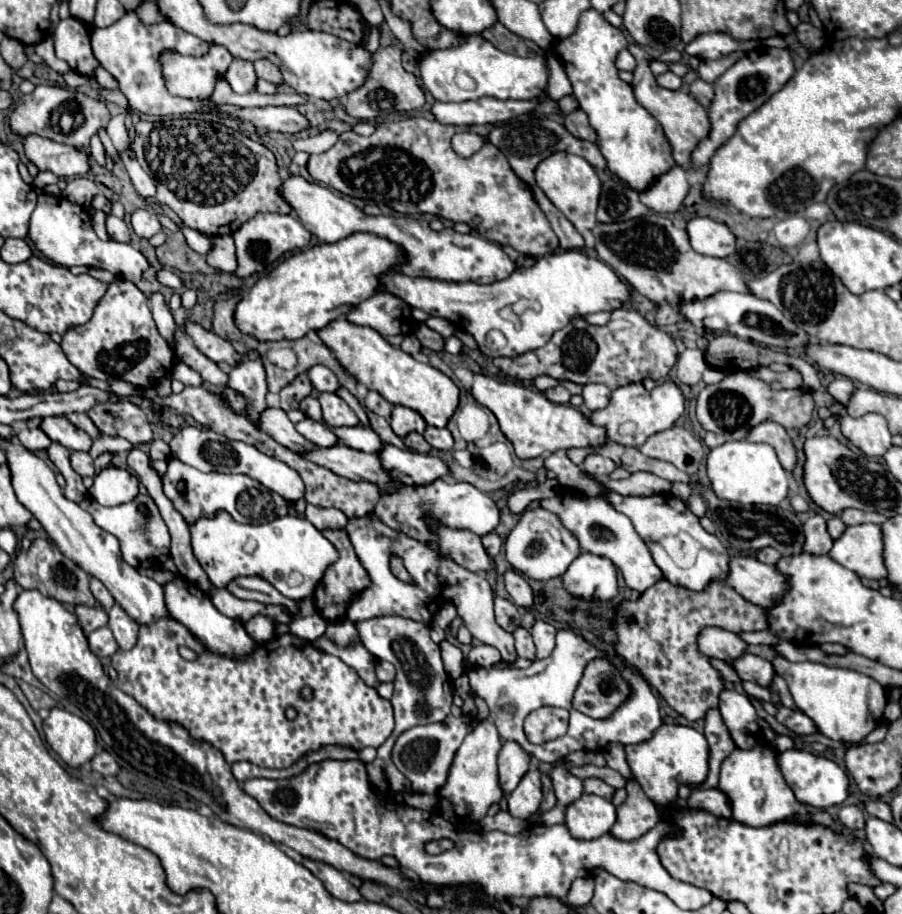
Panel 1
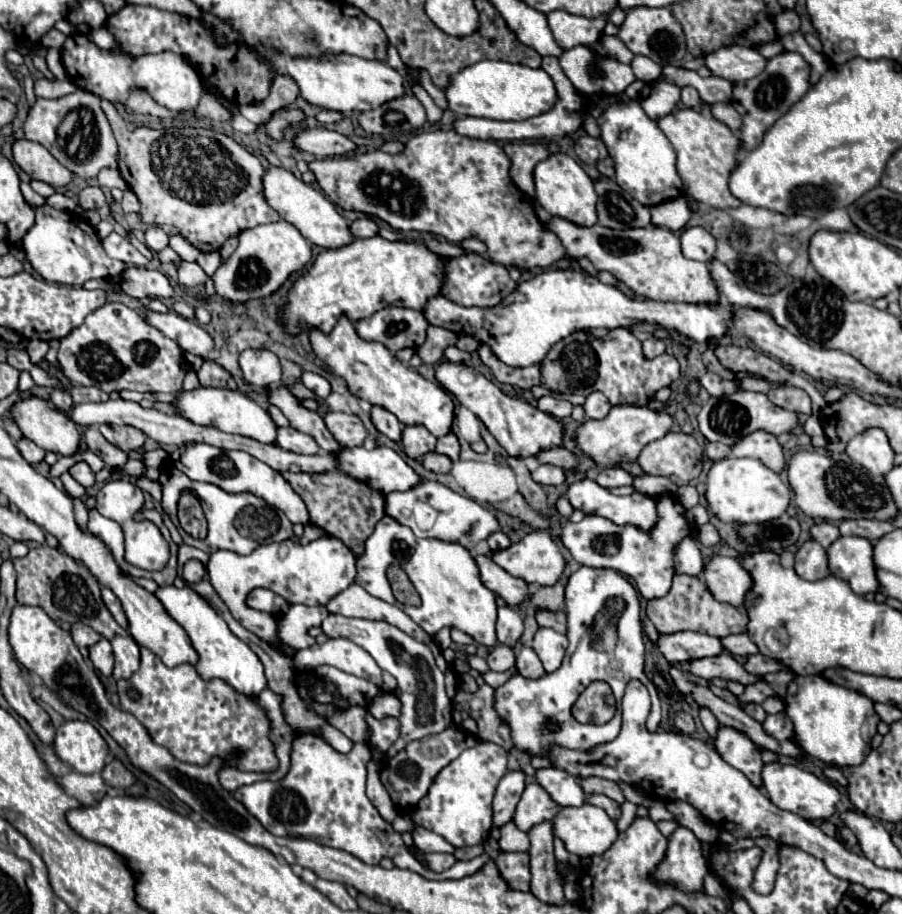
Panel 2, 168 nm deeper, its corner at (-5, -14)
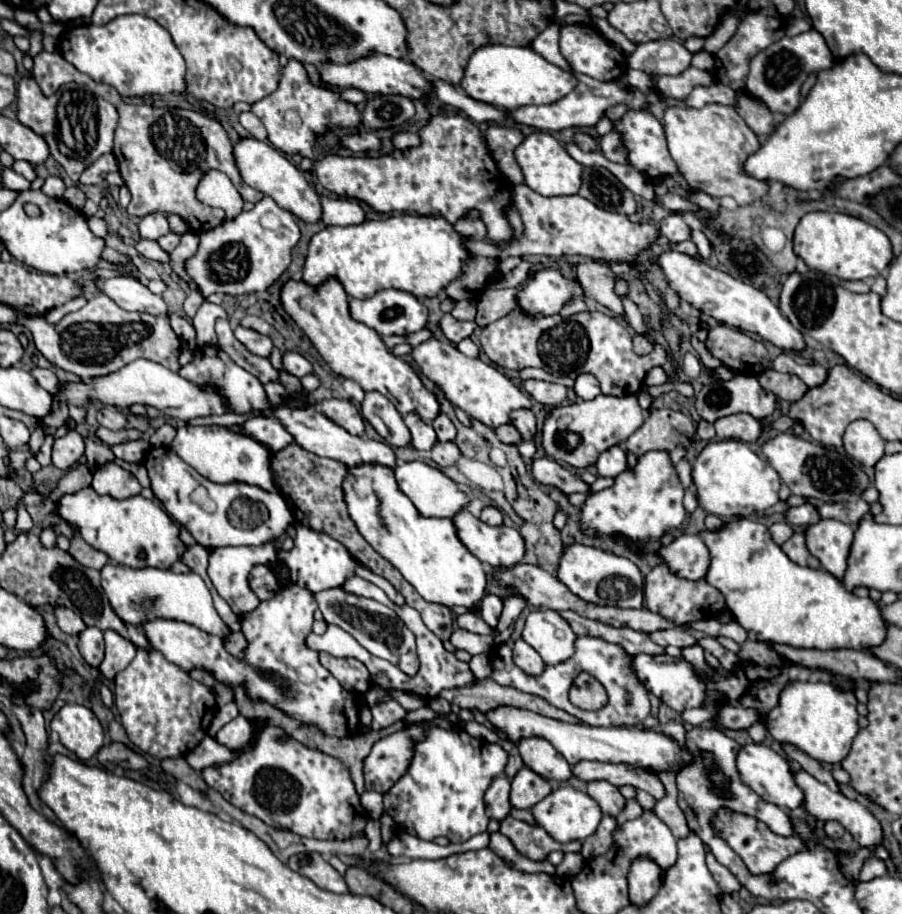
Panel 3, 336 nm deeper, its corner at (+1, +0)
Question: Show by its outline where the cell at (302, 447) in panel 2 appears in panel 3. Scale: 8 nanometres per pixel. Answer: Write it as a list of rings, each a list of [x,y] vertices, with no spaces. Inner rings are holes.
[[[253,417],[247,419],[241,429],[261,445],[265,445],[271,453],[277,453],[279,449],[287,447],[293,443],[291,433],[277,421],[277,419],[267,419],[267,417]]]

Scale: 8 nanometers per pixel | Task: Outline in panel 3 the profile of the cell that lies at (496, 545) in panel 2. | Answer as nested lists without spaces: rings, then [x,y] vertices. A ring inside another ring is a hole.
[[[489,505],[489,507],[483,507],[483,511],[481,511],[481,521],[489,523],[489,525],[501,525],[501,523],[503,523],[503,515],[501,515],[501,511],[499,511],[497,507]]]

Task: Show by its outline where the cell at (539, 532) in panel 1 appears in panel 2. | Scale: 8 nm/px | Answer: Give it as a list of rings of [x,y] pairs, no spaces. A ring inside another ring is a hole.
[[[531,531],[529,535],[525,535],[521,541],[511,545],[509,549],[493,553],[491,559],[499,567],[503,567],[509,575],[521,577],[525,583],[539,583],[547,587],[557,583],[557,579],[563,575],[563,569],[565,569],[565,557],[549,531]]]

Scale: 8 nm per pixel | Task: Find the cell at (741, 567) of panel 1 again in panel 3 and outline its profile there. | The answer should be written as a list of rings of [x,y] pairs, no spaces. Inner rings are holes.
[[[679,535],[669,545],[661,545],[657,555],[667,561],[671,573],[679,577],[699,581],[707,575],[709,551],[697,535]]]

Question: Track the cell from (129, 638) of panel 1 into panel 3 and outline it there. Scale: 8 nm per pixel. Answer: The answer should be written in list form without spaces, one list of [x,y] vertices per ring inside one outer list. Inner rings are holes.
[[[105,631],[105,659],[99,665],[101,673],[107,679],[113,679],[119,671],[123,671],[135,657],[135,645],[123,639],[115,631]]]

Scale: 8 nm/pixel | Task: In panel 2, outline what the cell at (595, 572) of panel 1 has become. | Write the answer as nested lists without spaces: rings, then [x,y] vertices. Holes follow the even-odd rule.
[[[583,565],[569,577],[565,589],[565,611],[569,647],[563,665],[539,679],[525,679],[521,675],[515,675],[505,685],[495,689],[493,707],[511,729],[513,747],[529,753],[531,757],[543,757],[549,743],[561,743],[561,747],[569,747],[575,751],[593,751],[593,747],[609,743],[609,739],[615,739],[621,731],[621,699],[625,693],[625,683],[629,683],[629,679],[637,679],[649,689],[651,713],[647,717],[647,731],[655,733],[661,723],[661,705],[655,685],[643,671],[645,643],[639,617],[641,607],[635,587],[613,569],[593,569]],[[593,681],[609,683],[617,699],[617,715],[605,725],[581,725],[571,715],[573,703]],[[547,719],[559,721],[561,727],[557,733],[545,731],[543,725]]]

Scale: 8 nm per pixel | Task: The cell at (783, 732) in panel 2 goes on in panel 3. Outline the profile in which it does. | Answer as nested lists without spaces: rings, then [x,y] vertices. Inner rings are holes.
[[[721,705],[715,715],[715,723],[727,729],[749,729],[755,721],[759,721],[759,713],[753,709],[739,709],[731,705]]]

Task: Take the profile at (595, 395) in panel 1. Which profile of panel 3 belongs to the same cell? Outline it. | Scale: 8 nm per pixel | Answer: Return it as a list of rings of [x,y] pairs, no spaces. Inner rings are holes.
[[[581,373],[575,381],[575,393],[581,397],[581,399],[595,399],[601,389],[599,389],[599,381],[591,375],[591,373]]]

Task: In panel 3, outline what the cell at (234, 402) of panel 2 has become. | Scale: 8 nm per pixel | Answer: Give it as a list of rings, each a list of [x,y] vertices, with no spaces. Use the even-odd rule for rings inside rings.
[[[135,359],[123,369],[109,373],[107,377],[95,377],[91,381],[67,381],[67,383],[59,381],[57,393],[53,395],[53,403],[51,403],[51,413],[59,409],[59,403],[85,407],[89,401],[99,401],[103,405],[113,405],[119,409],[127,409],[135,403],[151,405],[163,411],[165,415],[181,421],[189,421],[193,417],[207,417],[207,415],[223,415],[225,411],[229,411],[225,401],[215,391],[199,389],[195,383],[179,377],[179,373],[173,373],[171,369],[147,359]]]

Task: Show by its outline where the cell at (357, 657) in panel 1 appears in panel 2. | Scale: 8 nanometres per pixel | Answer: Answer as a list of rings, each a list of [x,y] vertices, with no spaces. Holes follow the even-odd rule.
[[[319,665],[315,669],[315,673],[319,677],[325,677],[325,679],[331,679],[341,695],[345,695],[349,699],[351,705],[361,705],[361,707],[367,707],[371,703],[371,699],[379,693],[379,687],[369,683],[367,679],[357,679],[355,675],[349,675],[349,673],[343,673],[341,669],[337,667],[331,667],[331,665]]]

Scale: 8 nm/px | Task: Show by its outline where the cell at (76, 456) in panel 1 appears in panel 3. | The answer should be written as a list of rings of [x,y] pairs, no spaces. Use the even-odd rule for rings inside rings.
[[[69,431],[53,441],[53,465],[59,469],[73,467],[85,451],[83,437],[77,431]]]

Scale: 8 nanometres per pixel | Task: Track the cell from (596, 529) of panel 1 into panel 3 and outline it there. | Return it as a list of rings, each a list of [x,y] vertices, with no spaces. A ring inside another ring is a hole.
[[[651,451],[637,457],[637,463],[615,477],[615,483],[591,495],[581,511],[581,527],[587,533],[611,537],[625,535],[631,541],[659,539],[669,529],[679,529],[685,519],[683,485],[667,451]]]

